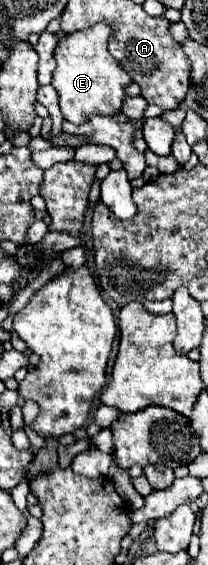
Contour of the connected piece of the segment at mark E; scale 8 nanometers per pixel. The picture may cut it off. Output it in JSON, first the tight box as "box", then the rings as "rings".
{"box":[51,23,131,125],"rings":[[[97,23],[89,29],[63,35],[57,43],[57,69],[53,73],[51,85],[59,93],[59,107],[63,117],[75,125],[83,125],[91,115],[117,115],[121,113],[121,105],[127,99],[125,89],[131,85],[131,77],[109,55],[109,37],[111,29],[103,23]]]}

